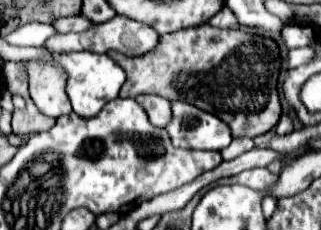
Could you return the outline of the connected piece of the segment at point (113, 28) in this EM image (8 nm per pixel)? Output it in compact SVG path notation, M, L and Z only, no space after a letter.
M114 16L112 20L108 20L104 24L98 24L98 26L92 26L90 30L80 32L80 34L58 34L58 36L54 36L46 42L46 48L52 50L52 52L62 52L62 50L66 50L66 52L70 52L70 50L110 52L110 50L116 50L124 56L142 56L142 54L154 50L158 46L158 42L160 42L160 34L156 34L146 24L124 18L124 16Z

